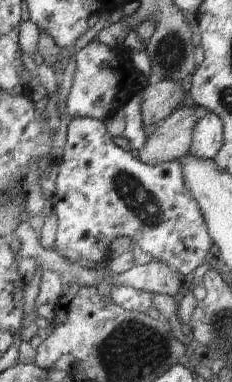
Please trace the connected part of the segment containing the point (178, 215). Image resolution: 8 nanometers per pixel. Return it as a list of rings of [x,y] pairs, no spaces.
[[[73,117],[72,123],[69,125],[67,131],[67,142],[63,152],[60,152],[57,157],[58,175],[56,177],[56,196],[52,199],[53,211],[58,220],[58,228],[56,232],[56,245],[59,254],[63,259],[71,263],[80,263],[82,266],[88,265],[90,267],[99,267],[102,263],[108,260],[108,251],[111,242],[115,238],[127,237],[134,245],[137,245],[141,250],[149,253],[153,258],[163,261],[178,274],[184,278],[185,275],[196,270],[197,267],[204,264],[205,256],[214,249],[214,243],[210,238],[203,214],[199,209],[199,204],[195,202],[195,198],[191,196],[191,190],[185,188],[185,180],[183,180],[183,170],[178,160],[163,162],[162,164],[155,164],[150,166],[144,164],[139,158],[134,158],[131,152],[125,152],[123,149],[116,146],[112,137],[106,130],[103,118],[94,120],[88,117]]]

